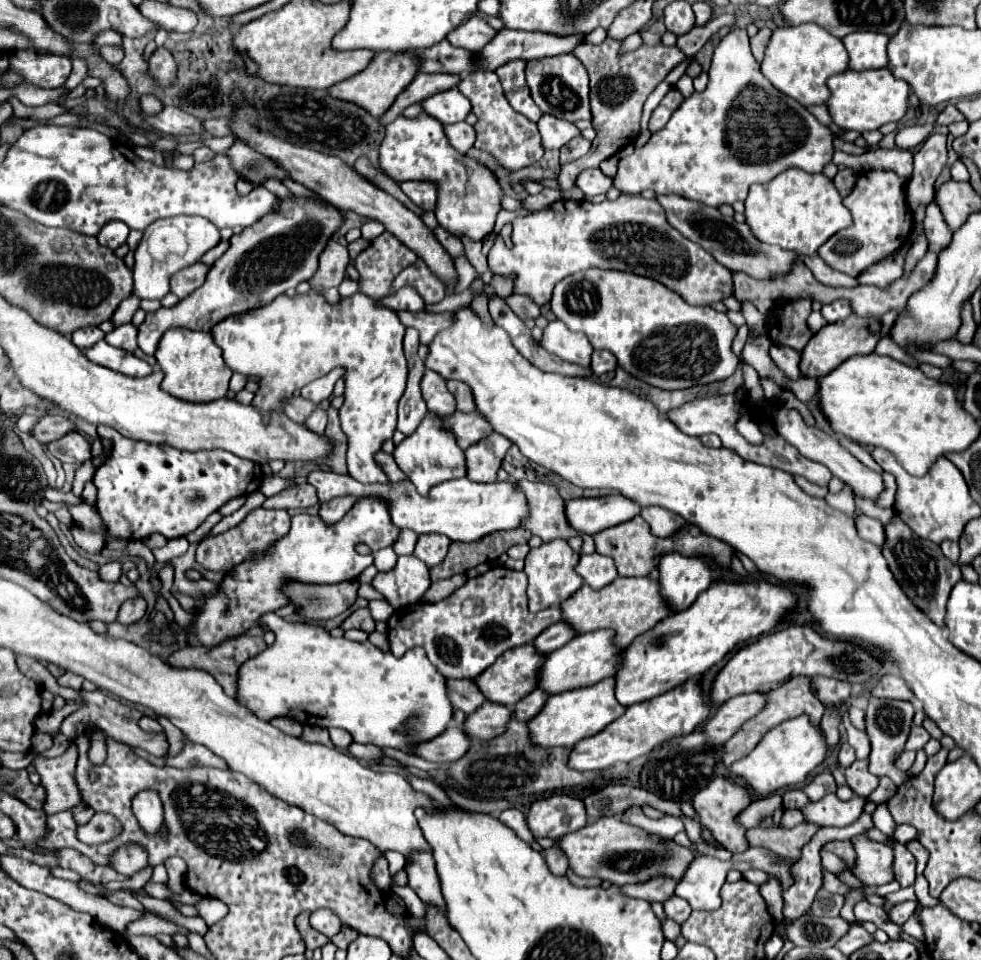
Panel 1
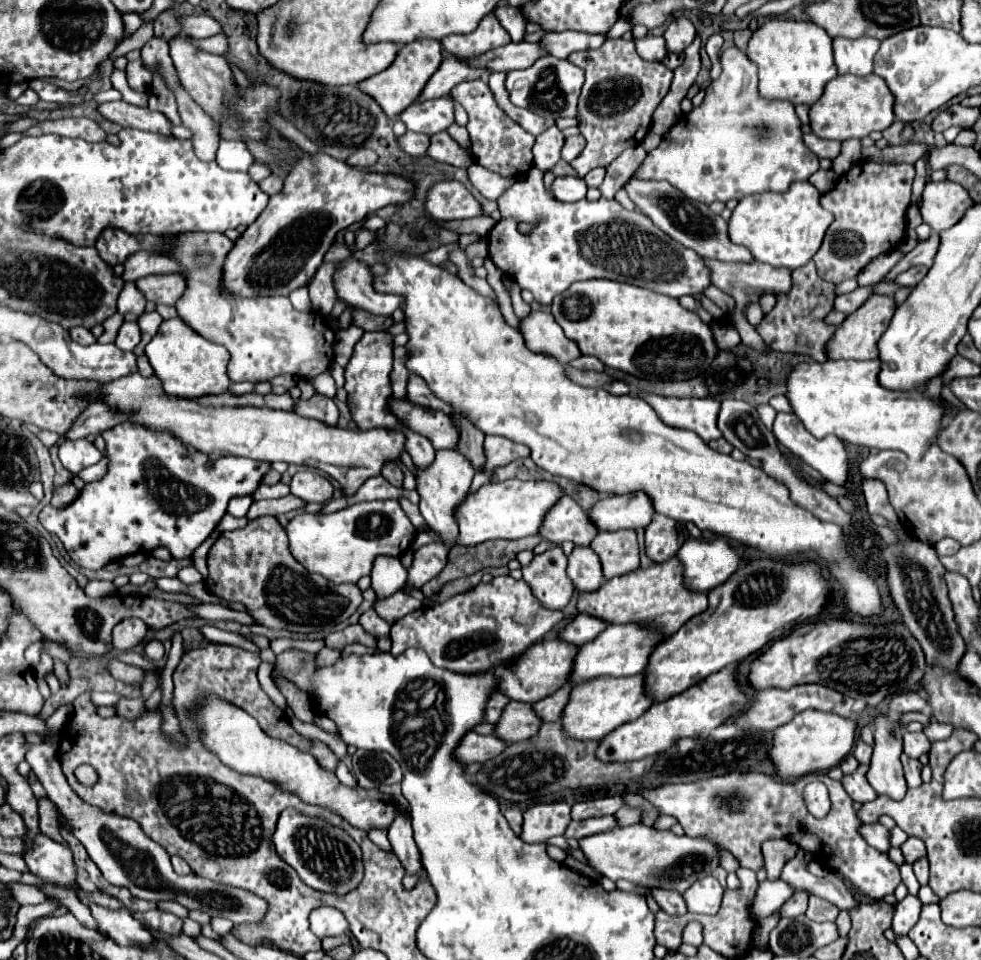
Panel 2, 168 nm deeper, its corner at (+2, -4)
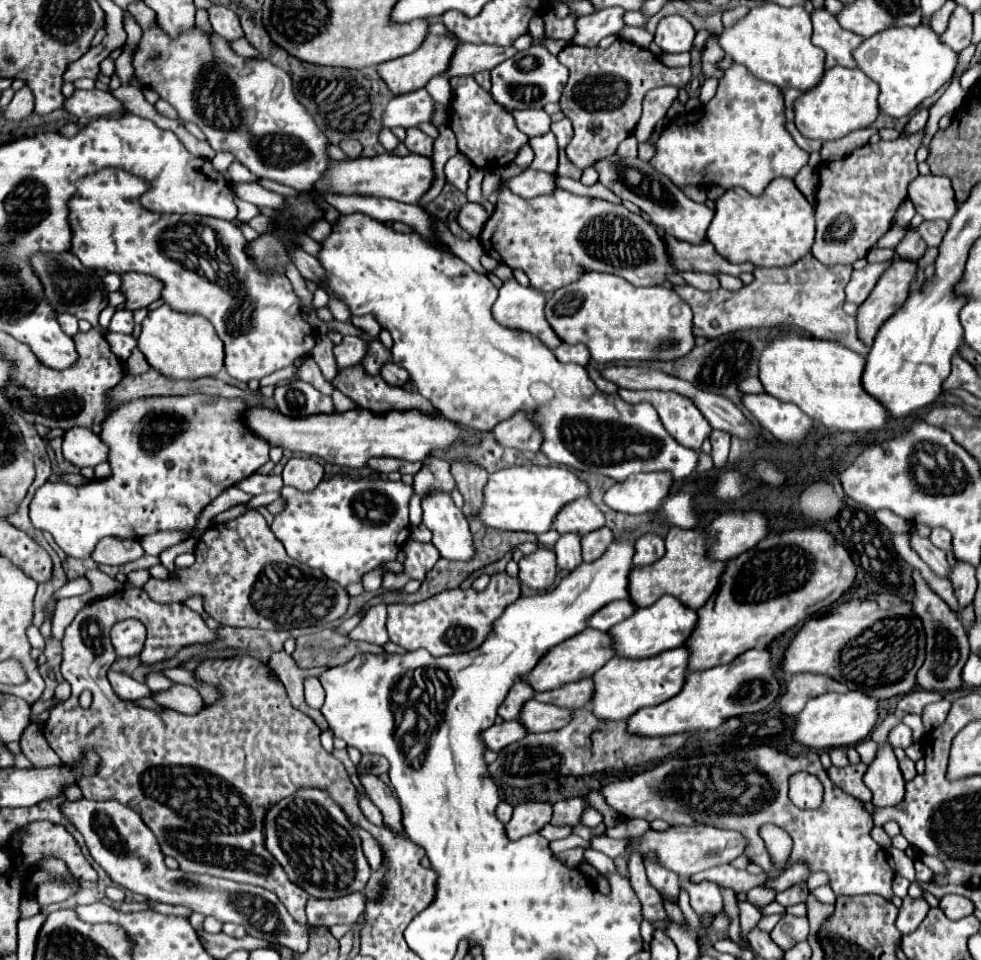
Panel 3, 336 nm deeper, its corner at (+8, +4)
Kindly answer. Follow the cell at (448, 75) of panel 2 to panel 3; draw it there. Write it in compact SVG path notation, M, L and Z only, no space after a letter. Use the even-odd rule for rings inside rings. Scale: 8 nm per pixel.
M461 44L453 54L451 68L447 70L447 78L461 76L461 74L477 74L481 70L493 70L503 60L511 58L517 50L511 48L497 48L489 44Z

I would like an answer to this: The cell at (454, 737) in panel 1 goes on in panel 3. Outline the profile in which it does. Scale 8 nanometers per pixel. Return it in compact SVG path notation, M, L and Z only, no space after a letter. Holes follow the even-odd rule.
M511 720L511 722L503 722L499 726L491 726L489 730L483 732L483 738L485 738L485 744L489 750L499 752L501 748L525 738L527 734L529 734L527 728L519 720Z

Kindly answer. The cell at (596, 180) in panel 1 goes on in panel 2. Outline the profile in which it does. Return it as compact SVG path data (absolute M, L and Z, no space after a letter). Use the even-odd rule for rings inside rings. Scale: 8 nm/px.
M561 176L553 182L553 194L561 202L577 202L587 194L587 182L579 176Z

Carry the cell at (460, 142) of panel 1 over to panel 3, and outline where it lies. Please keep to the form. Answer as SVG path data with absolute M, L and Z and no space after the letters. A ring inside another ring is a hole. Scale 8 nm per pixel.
M409 128L407 130L405 146L413 154L421 154L421 156L431 156L433 154L433 138L423 134L419 128Z

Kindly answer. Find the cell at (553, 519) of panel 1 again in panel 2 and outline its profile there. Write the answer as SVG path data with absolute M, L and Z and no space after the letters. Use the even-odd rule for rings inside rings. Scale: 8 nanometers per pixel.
M561 496L561 500L555 502L555 508L551 508L547 518L543 518L539 528L541 538L547 542L561 544L571 540L575 546L589 546L597 532L599 530L591 524L587 512L583 512L569 496Z

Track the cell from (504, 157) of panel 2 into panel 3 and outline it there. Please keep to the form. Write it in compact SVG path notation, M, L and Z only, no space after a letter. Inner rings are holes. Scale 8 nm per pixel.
M453 76L451 88L455 98L451 104L449 126L455 132L459 152L465 154L471 164L481 170L501 170L509 166L517 156L517 150L529 142L529 138L515 126L511 112L499 106L489 92L479 88L473 76Z

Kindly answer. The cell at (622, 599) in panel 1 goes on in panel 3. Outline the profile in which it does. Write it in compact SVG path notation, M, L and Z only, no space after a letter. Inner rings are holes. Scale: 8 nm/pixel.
M671 528L665 538L667 552L661 560L649 566L635 566L629 576L629 598L641 608L651 606L665 594L679 598L693 610L699 610L705 600L715 592L721 572L725 572L725 564L721 560L711 560L707 554L707 528L705 530L679 530Z

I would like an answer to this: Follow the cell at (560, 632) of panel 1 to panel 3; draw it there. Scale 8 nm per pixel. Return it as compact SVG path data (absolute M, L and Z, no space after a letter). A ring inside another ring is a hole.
M625 598L625 600L615 600L607 606L603 606L591 620L589 620L589 626L591 628L597 628L601 632L607 632L609 628L613 628L615 624L619 624L621 620L629 618L633 612L637 610L637 606Z

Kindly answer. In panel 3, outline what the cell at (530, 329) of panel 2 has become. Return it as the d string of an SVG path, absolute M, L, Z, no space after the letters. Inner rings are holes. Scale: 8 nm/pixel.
M509 278L503 280L491 312L499 324L527 330L545 346L555 348L561 344L561 340L557 334L553 334L553 328L545 320L543 308L545 298L541 292L537 292L533 286L521 286L515 278Z

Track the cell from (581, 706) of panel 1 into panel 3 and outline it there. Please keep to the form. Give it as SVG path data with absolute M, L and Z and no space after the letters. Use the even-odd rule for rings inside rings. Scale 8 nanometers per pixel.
M683 646L641 660L623 660L623 656L615 656L601 670L593 674L595 692L591 700L591 710L601 720L629 718L643 706L657 706L679 694L685 684L687 672L689 672L689 654L687 648Z

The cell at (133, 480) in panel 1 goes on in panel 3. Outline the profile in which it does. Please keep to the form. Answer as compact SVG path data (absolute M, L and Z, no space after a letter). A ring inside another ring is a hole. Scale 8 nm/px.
M189 394L189 396L147 396L147 398L137 398L137 400L129 400L119 404L115 410L109 412L109 416L105 418L105 422L101 424L101 440L109 446L109 464L113 474L105 480L95 480L87 486L71 486L67 482L47 482L43 484L33 502L31 502L31 522L35 528L51 532L51 536L55 538L55 542L59 544L59 548L75 558L89 558L95 544L105 538L105 536L115 536L115 538L143 538L147 534L153 532L161 532L161 530L191 530L197 522L199 512L211 502L215 500L223 490L231 488L233 484L241 482L243 478L251 476L257 472L257 468L261 468L265 462L269 462L269 444L265 444L265 440L261 440L259 436L253 436L253 432L247 432L245 428L245 420L241 422L241 412L245 412L247 404L241 404L241 400L221 400L221 396L201 396L201 394ZM167 462L173 462L173 468L167 468Z

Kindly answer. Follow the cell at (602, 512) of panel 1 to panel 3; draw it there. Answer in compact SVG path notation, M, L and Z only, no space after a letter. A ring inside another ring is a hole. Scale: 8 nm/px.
M671 472L633 474L625 482L611 486L605 494L605 504L625 514L645 514L659 508L673 484Z

